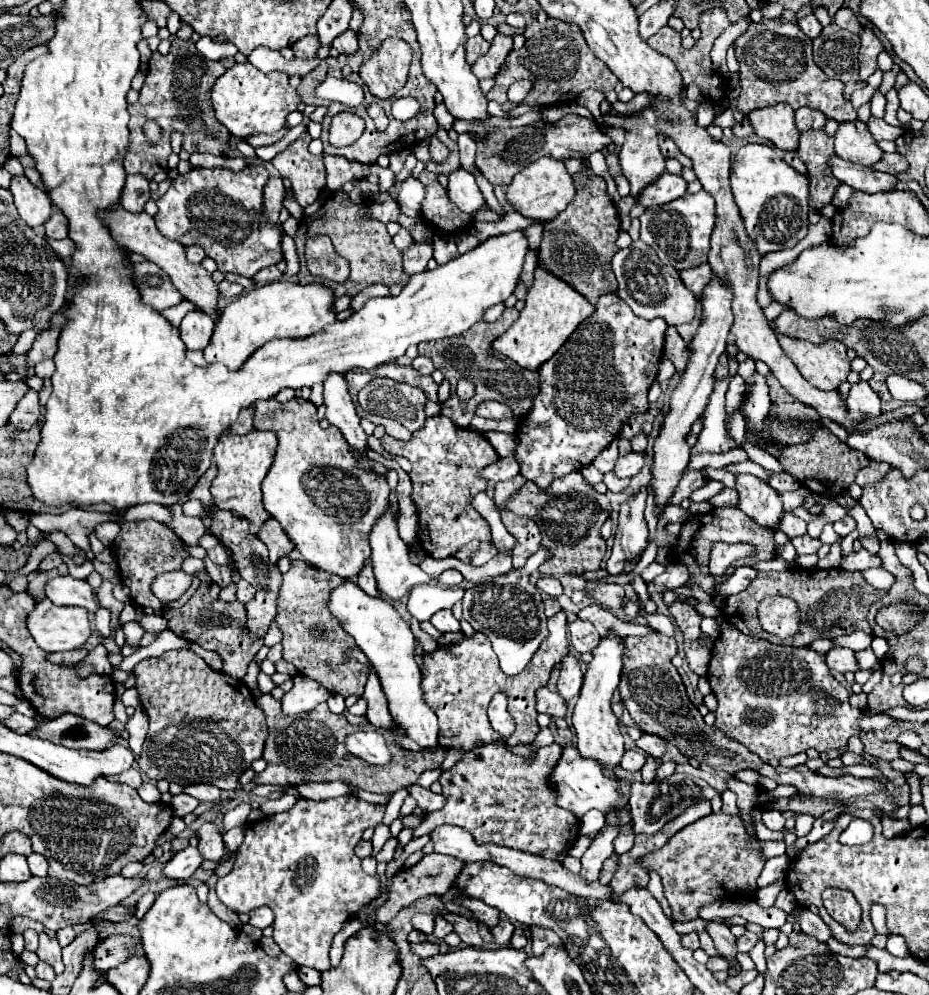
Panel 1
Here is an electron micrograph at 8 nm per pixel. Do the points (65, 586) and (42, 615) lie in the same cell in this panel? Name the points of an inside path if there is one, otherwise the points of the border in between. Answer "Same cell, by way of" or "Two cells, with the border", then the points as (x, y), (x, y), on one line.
Two cells, with the border (46, 598), (50, 599), (50, 601), (52, 601), (54, 605), (83, 607), (84, 609), (87, 609), (89, 612)

